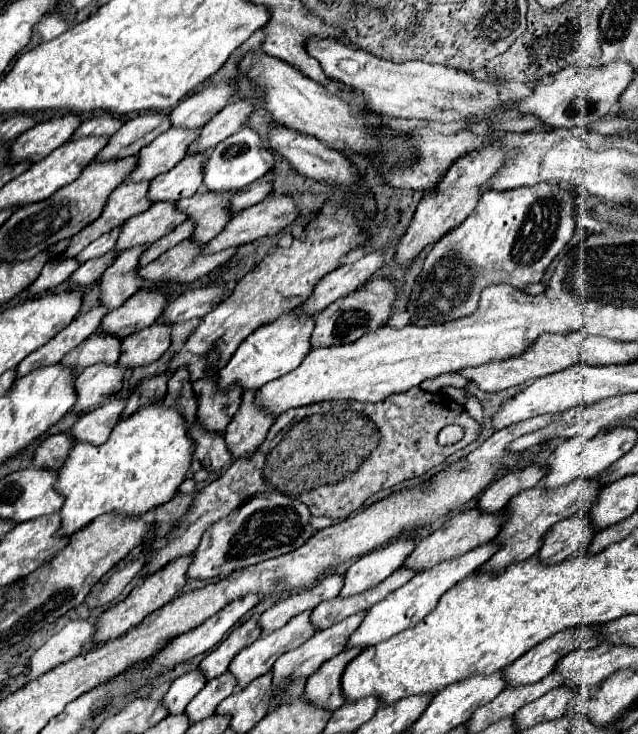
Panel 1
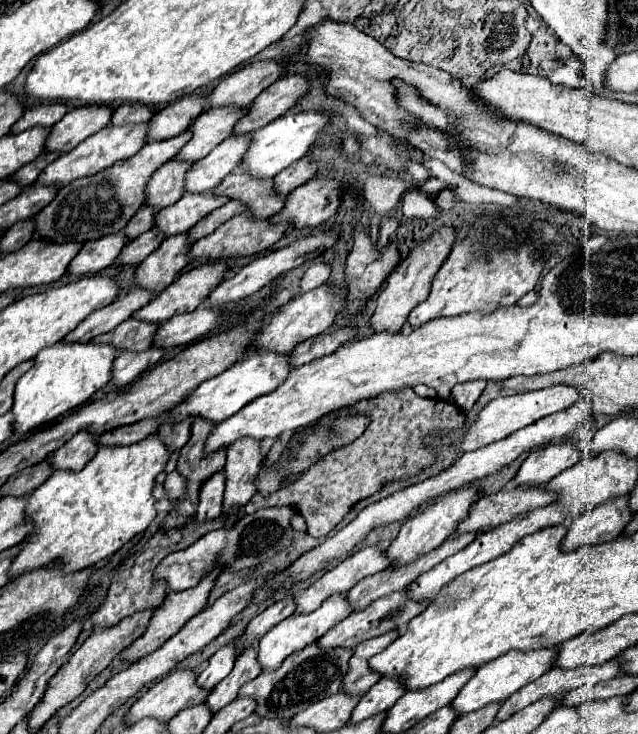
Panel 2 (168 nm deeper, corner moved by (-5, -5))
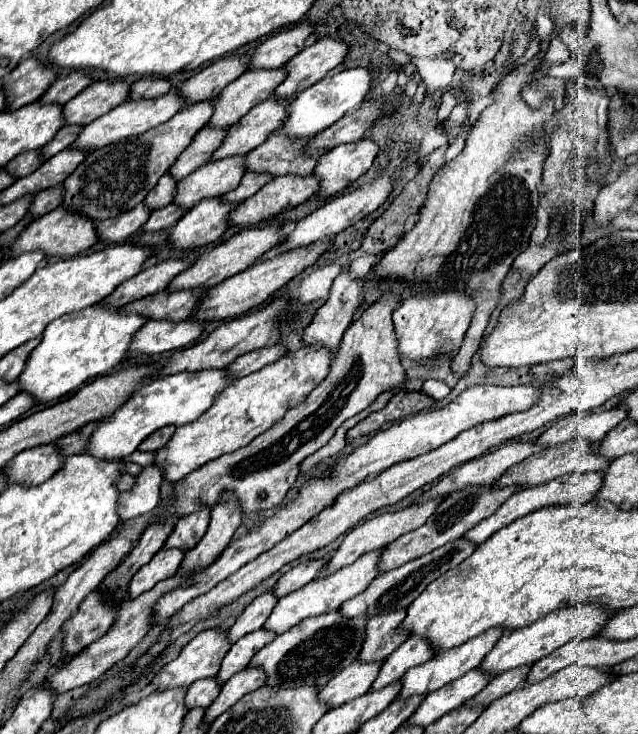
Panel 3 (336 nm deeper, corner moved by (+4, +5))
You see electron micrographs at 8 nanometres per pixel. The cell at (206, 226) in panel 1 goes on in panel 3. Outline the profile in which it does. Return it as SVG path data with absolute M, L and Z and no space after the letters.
M273 134L269 136L259 148L251 150L245 156L245 170L247 172L269 172L273 176L309 176L317 164L317 158L325 152L319 152L317 156L305 156L305 146L307 140L299 140L297 144L293 144L293 140L281 140L281 136Z

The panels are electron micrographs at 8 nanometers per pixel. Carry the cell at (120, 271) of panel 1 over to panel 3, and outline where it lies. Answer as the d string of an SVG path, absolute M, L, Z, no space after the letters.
M219 198L199 202L169 230L171 250L187 250L217 242L227 230L227 214L235 206L237 204L223 204Z

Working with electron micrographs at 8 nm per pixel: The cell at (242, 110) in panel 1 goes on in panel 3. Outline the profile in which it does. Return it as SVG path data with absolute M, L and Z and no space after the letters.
M321 38L313 42L285 64L287 76L277 86L273 96L285 100L289 96L303 92L305 88L323 80L327 72L337 68L343 62L345 54L347 54L347 44L341 40Z

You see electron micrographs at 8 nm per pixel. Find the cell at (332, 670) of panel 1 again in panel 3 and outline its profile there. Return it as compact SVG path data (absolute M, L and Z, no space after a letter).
M405 610L373 616L367 620L363 646L359 652L361 662L383 662L407 636L397 632L397 626L405 618Z

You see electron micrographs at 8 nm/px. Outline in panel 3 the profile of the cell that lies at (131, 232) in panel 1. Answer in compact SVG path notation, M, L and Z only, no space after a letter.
M231 156L219 162L209 162L191 172L181 182L177 182L173 204L191 210L197 202L205 198L217 198L237 188L243 174L243 156Z

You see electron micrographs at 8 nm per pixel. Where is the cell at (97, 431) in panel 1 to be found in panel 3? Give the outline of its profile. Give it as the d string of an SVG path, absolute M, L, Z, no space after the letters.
M45 444L17 454L5 468L5 474L9 478L9 484L41 484L49 480L61 468L61 464L61 448L57 444Z

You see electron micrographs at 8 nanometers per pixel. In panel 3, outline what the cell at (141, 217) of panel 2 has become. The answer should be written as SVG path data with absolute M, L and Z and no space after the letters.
M167 174L157 182L157 186L145 196L145 206L149 206L151 210L157 210L157 208L163 208L167 204L171 204L171 198L173 198L173 188L175 188L175 182L169 182L167 180Z

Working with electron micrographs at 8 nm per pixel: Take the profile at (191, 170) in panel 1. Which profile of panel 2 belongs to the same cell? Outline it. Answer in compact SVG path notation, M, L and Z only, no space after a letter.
M232 134L206 158L194 162L186 174L186 192L214 190L222 178L242 164L242 158L250 146L250 138L252 134Z

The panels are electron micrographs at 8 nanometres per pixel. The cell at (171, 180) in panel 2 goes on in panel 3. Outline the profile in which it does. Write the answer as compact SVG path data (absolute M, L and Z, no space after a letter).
M203 128L193 138L193 142L179 154L179 158L171 164L169 176L179 182L187 174L191 174L193 170L197 170L199 166L207 164L207 160L213 154L213 150L217 150L217 146L221 144L221 138L225 138L225 128L221 128L221 130Z

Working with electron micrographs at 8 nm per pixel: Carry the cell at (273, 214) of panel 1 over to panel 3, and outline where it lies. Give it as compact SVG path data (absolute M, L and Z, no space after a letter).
M359 140L325 152L313 170L313 176L319 178L319 192L315 192L315 196L329 198L343 192L371 168L377 150L375 142Z

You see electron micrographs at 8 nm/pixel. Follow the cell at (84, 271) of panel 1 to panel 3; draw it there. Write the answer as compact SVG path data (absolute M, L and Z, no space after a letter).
M169 204L165 208L153 210L149 220L143 224L143 232L157 232L157 230L165 230L171 228L181 216L183 216L183 208L177 208L175 204Z

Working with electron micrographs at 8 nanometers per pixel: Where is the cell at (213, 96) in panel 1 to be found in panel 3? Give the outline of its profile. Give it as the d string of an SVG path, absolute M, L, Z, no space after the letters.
M303 20L297 26L291 26L287 30L281 30L273 36L269 36L263 44L255 48L255 52L249 56L247 70L275 70L281 68L289 58L293 58L297 52L303 50L305 40L313 32L313 26Z

